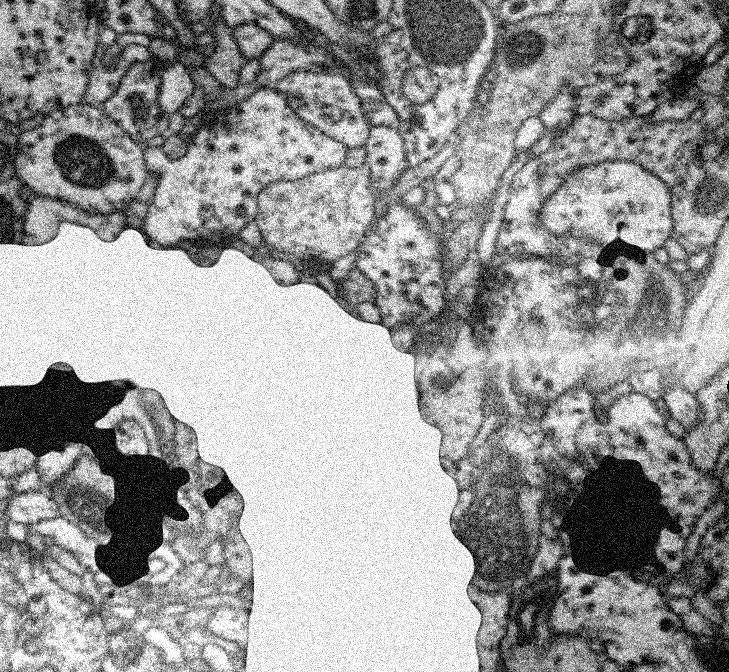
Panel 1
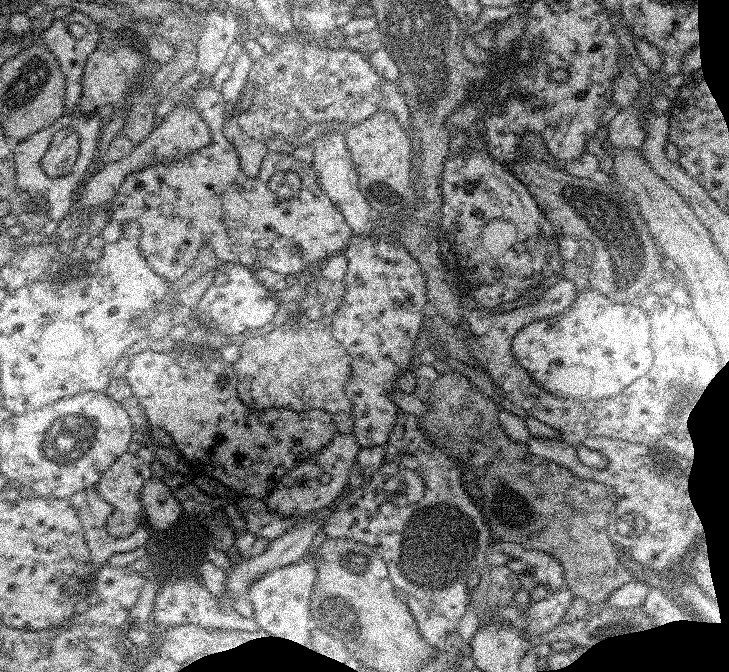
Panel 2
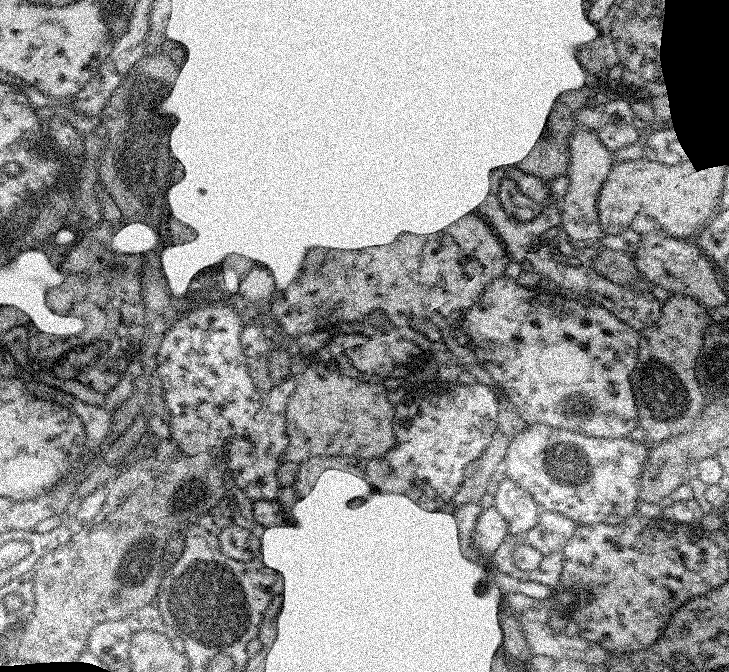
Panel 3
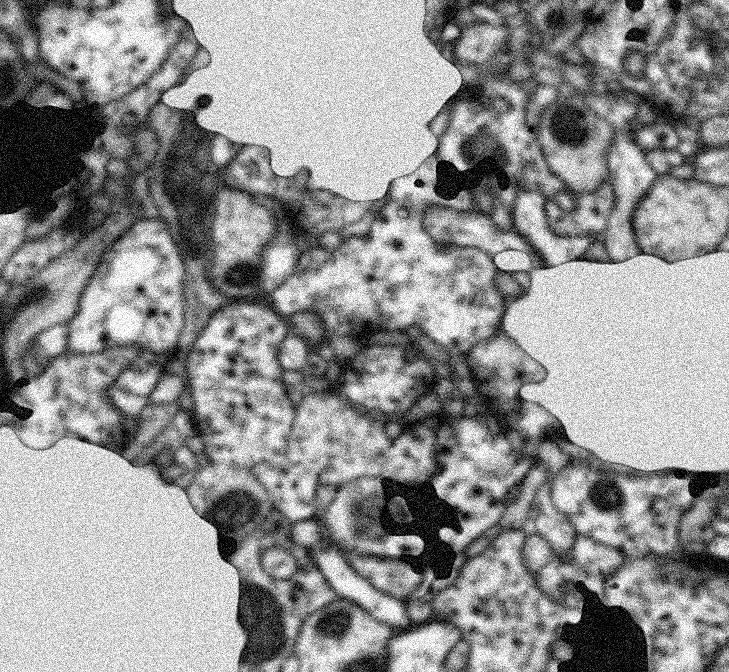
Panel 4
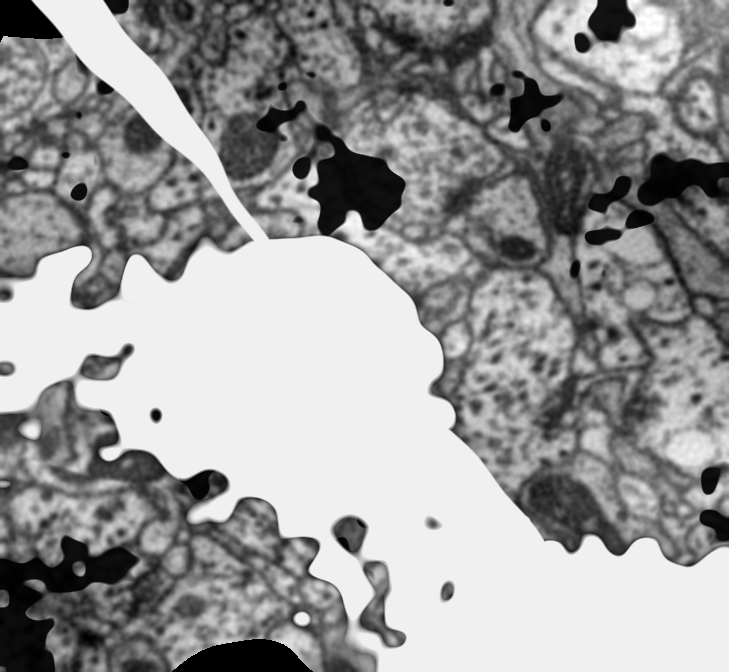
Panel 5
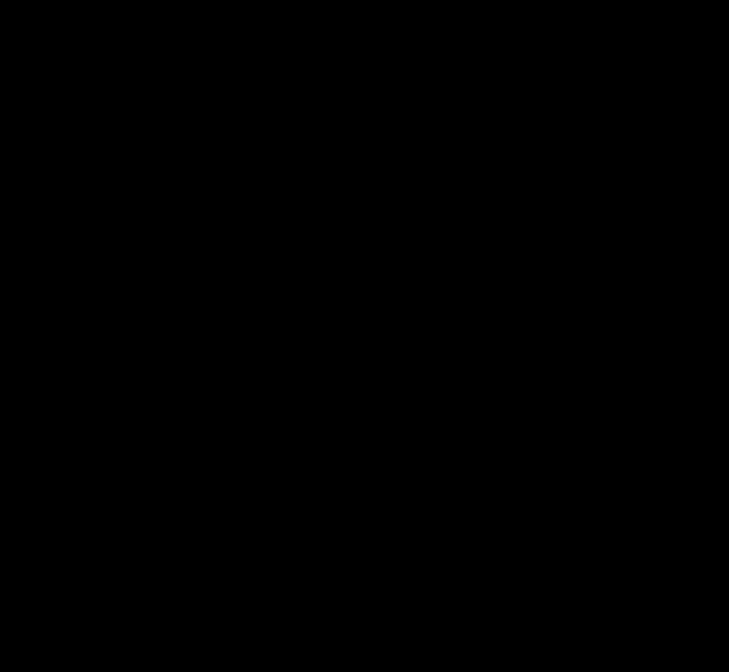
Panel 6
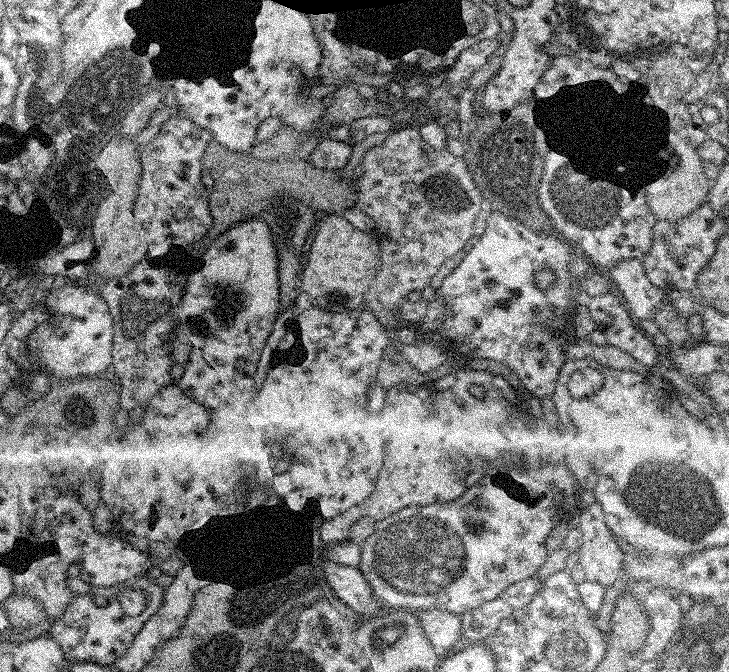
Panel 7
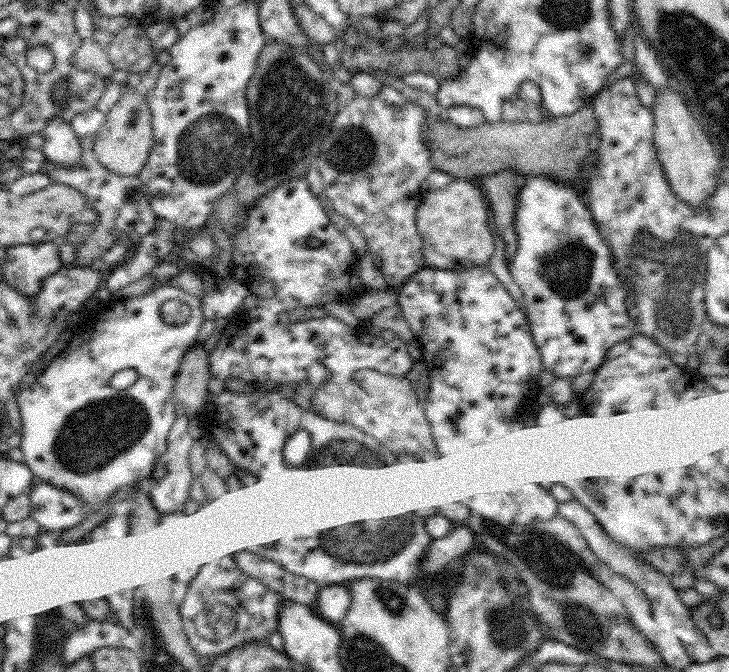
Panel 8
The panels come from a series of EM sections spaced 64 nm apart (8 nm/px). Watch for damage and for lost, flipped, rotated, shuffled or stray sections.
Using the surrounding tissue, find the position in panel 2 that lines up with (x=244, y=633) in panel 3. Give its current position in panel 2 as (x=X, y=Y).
(x=404, y=578)

